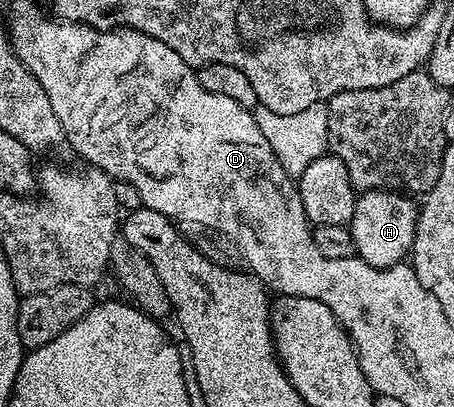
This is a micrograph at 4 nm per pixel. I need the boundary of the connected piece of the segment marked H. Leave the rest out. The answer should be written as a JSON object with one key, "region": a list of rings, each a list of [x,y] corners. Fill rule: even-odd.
{"region":[[[376,190],[361,192],[354,200],[354,212],[348,224],[357,258],[364,260],[373,267],[391,267],[403,262],[414,249],[414,234],[418,224],[418,213],[419,208],[409,194]]]}

